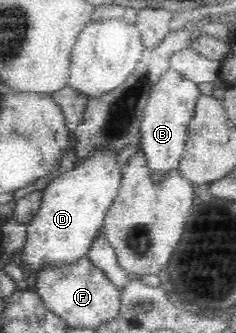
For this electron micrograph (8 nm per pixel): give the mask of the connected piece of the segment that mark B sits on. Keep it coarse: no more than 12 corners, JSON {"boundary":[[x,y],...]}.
{"boundary":[[171,69],[148,94],[138,152],[148,180],[179,168],[197,84]]}

